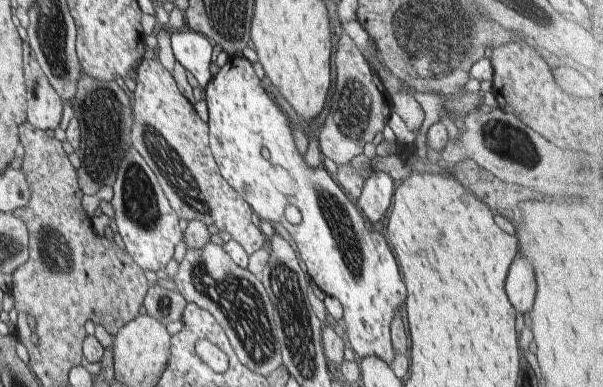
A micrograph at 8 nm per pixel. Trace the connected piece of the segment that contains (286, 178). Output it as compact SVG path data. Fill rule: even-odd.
M230 56L227 64L221 66L217 76L206 85L209 145L219 173L260 219L269 221L282 232L293 236L307 274L325 292L325 296L335 297L343 305L341 324L345 328L347 345L361 358L377 356L391 364L395 356L390 334L391 322L395 310L406 300L407 290L396 257L386 242L385 233L379 226L370 225L357 203L343 193L324 165L309 169L304 164L304 158L295 146L290 120L259 81L249 60L243 56ZM289 205L295 205L303 215L303 220L297 225L290 224L285 218L285 208L289 208Z

